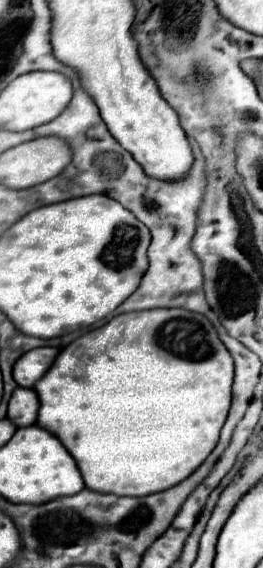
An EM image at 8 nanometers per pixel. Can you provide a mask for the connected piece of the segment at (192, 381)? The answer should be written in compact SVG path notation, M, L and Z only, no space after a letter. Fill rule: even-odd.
M186 309L122 313L60 351L50 371L34 385L40 399L36 425L56 435L70 451L86 488L144 497L178 485L212 453L230 409L232 381L232 357L204 315Z

